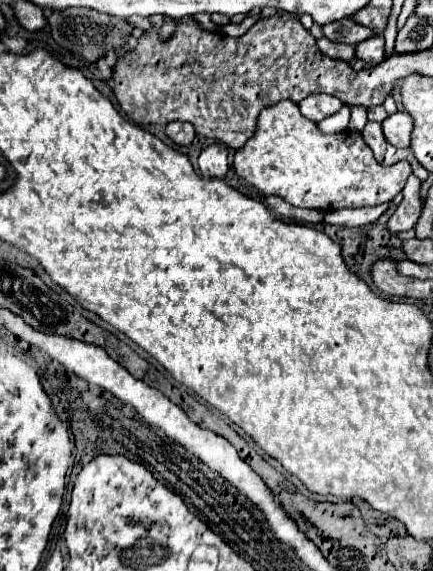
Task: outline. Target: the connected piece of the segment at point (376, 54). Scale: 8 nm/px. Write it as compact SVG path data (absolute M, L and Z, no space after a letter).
M372 36L356 46L356 58L364 60L368 66L376 66L384 60L384 38Z

